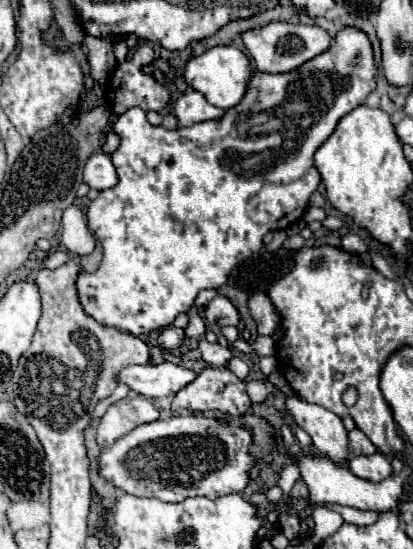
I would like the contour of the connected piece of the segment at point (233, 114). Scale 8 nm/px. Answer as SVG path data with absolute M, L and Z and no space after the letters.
M342 28L342 32L334 38L332 48L328 52L308 60L308 64L302 64L296 72L288 72L288 74L256 72L252 76L252 84L248 86L244 100L236 108L226 110L226 116L222 120L200 122L200 124L192 124L188 128L178 128L178 130L166 130L162 126L150 126L150 122L146 120L146 112L142 108L130 108L128 112L124 112L112 124L112 130L118 132L122 138L120 148L112 154L112 162L118 170L120 182L110 190L102 190L98 194L98 198L92 200L92 204L88 206L88 228L92 226L94 236L100 240L100 244L104 248L104 258L102 258L100 268L94 274L82 272L76 282L76 288L80 292L78 294L80 304L84 306L86 314L90 314L96 322L100 322L104 326L114 326L114 328L126 330L134 336L140 336L142 332L146 334L146 332L152 332L158 328L172 326L178 314L188 312L188 308L194 304L200 290L210 290L210 288L218 290L220 286L224 286L230 272L234 270L234 266L240 260L250 258L252 254L260 252L260 248L264 246L262 238L268 230L288 228L292 224L292 208L296 208L296 204L300 204L300 202L290 202L290 182L298 180L300 176L304 176L304 172L308 172L308 168L312 168L314 152L332 136L338 122L348 112L352 112L356 106L360 106L364 102L364 98L374 90L374 72L376 70L374 70L372 46L370 46L370 40L366 38L366 34L356 28Z

